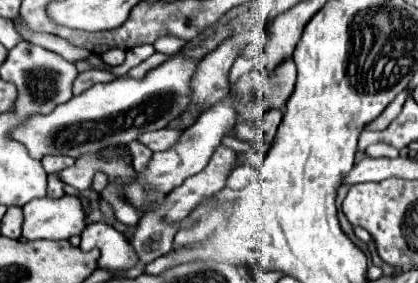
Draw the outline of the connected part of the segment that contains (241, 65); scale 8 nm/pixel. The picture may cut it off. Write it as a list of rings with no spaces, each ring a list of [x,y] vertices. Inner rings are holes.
[[[238,56],[238,58],[236,58],[236,62],[234,62],[234,66],[230,68],[230,74],[228,74],[230,84],[234,84],[242,74],[246,74],[246,72],[250,72],[250,70],[252,70],[250,60],[246,60],[244,56]]]

